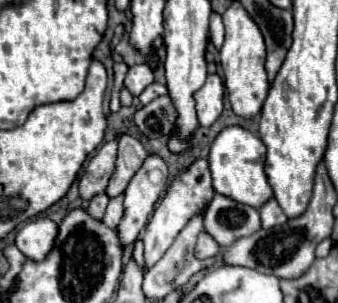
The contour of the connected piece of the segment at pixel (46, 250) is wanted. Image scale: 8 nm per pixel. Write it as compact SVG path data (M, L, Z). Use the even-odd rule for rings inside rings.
M38 218L24 224L16 234L16 246L32 262L42 262L54 248L58 236L58 224L50 218Z

